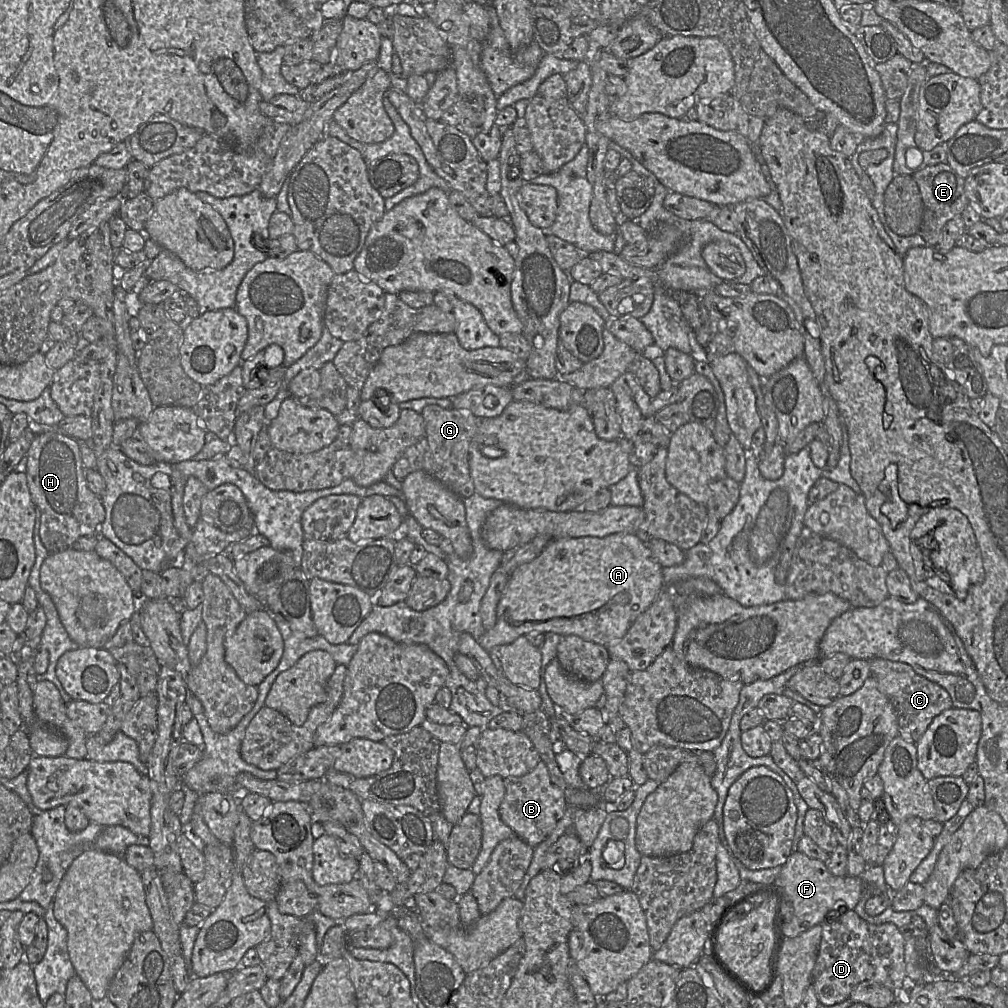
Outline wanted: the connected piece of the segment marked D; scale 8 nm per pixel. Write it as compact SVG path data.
M847 910L822 924L822 937L812 972L812 985L820 1004L831 1006L849 999L851 991L863 981L874 981L898 992L908 984L904 961L905 938L893 923L875 925Z

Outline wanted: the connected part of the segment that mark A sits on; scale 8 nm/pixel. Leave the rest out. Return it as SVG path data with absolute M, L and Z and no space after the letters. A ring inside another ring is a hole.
M614 533L605 537L583 536L553 539L536 558L517 567L511 573L497 606L496 624L493 628L484 632L478 640L478 643L490 653L491 651L497 651L501 645L510 644L518 637L524 636L530 632L554 632L561 636L576 635L583 639L603 644L607 647L620 640L626 634L636 618L652 604L661 589L665 586L662 569L663 567L653 559L647 543L636 533Z

